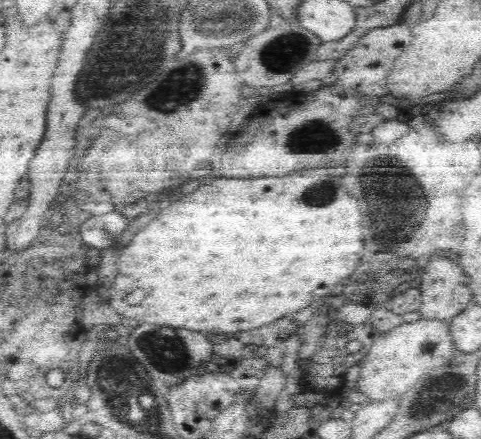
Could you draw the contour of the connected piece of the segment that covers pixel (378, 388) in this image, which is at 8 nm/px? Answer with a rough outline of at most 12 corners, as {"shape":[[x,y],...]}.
{"shape":[[448,320],[394,326],[372,343],[350,395],[400,396],[448,364]]}

